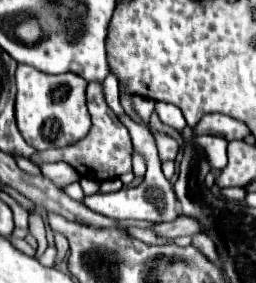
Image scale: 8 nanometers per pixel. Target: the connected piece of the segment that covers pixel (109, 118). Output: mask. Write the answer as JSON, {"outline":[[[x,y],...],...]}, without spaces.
{"outline":[[[90,82],[88,90],[86,90],[86,96],[88,96],[88,112],[92,116],[92,128],[90,128],[90,132],[82,140],[78,140],[76,144],[72,144],[72,146],[52,148],[52,150],[34,154],[32,162],[38,164],[38,162],[58,162],[58,160],[64,160],[70,166],[74,166],[76,172],[82,178],[92,178],[92,180],[100,180],[100,182],[110,180],[110,178],[120,176],[120,174],[126,174],[126,172],[131,172],[132,142],[130,134],[128,134],[126,126],[120,120],[116,120],[114,112],[106,104],[102,84],[100,82]]]}

